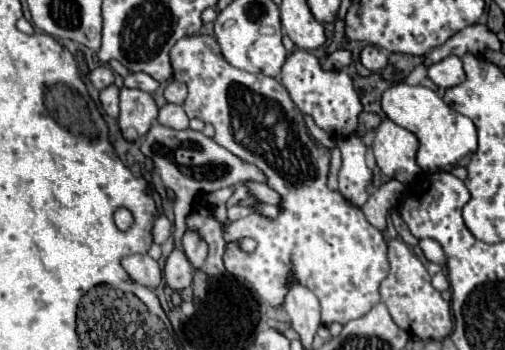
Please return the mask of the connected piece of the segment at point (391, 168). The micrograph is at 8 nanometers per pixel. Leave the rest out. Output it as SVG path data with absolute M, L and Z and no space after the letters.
M386 118L376 128L372 152L384 176L398 180L406 186L412 184L420 176L420 166L416 164L416 150L418 138L410 130L394 124L392 120Z

